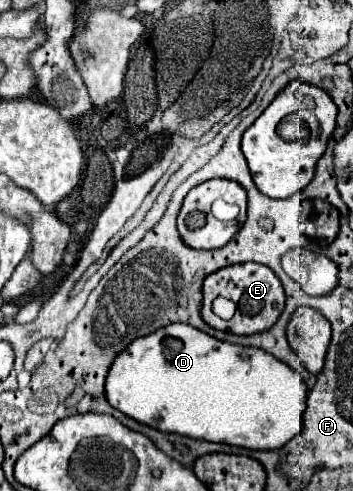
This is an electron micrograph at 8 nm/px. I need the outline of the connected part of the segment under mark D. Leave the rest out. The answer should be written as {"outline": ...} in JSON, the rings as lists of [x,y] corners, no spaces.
{"outline":[[[168,324],[166,328],[160,328],[158,332],[136,338],[124,352],[120,352],[114,358],[114,364],[110,366],[110,370],[106,374],[106,400],[110,402],[110,406],[114,406],[122,414],[134,418],[136,422],[146,424],[156,430],[162,430],[162,432],[174,432],[174,434],[182,434],[182,436],[196,438],[196,440],[208,440],[208,442],[224,442],[230,446],[242,446],[242,448],[250,448],[250,450],[282,448],[290,438],[294,438],[304,426],[302,418],[304,418],[304,410],[306,410],[306,398],[308,398],[308,388],[306,388],[304,380],[286,362],[280,362],[274,356],[270,356],[268,352],[258,350],[258,348],[238,346],[238,344],[216,340],[190,324]]]}

